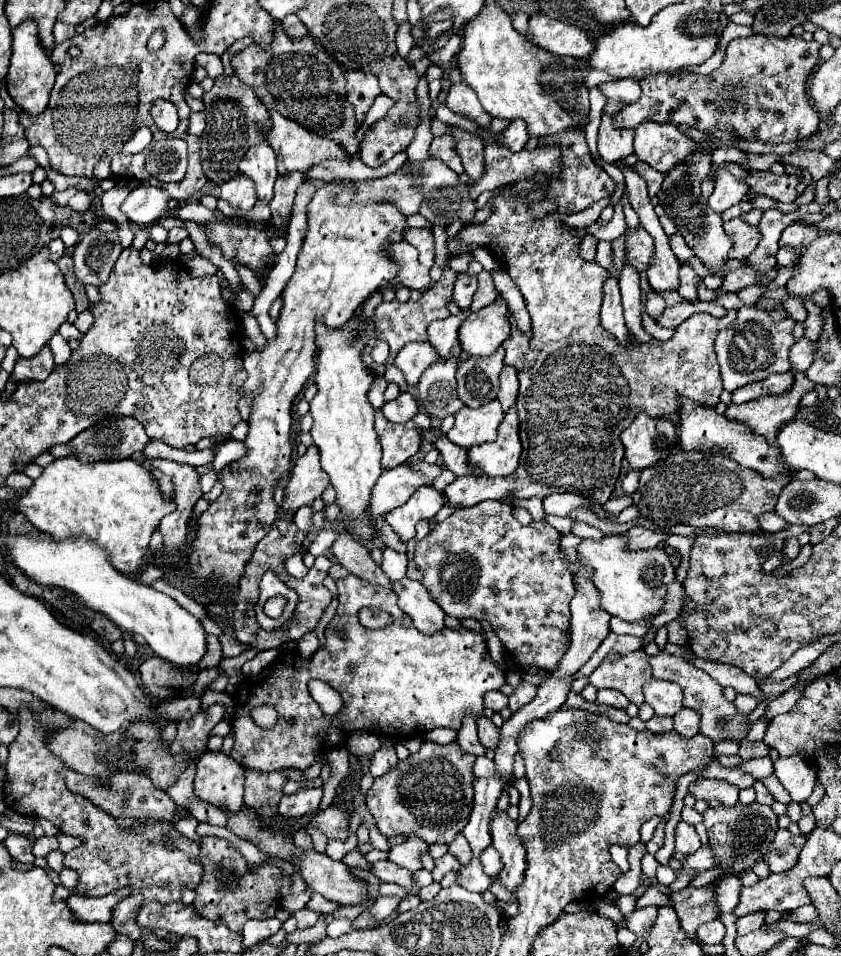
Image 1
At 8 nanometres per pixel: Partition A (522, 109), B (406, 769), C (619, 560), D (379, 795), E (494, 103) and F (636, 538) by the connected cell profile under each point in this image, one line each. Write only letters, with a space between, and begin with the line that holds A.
A E
B D
C
F

